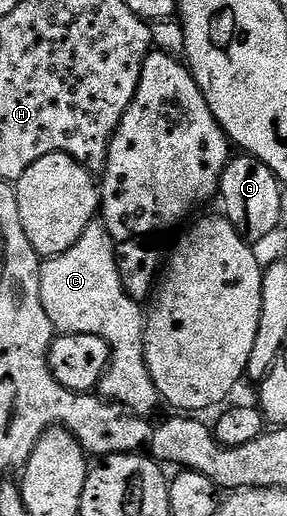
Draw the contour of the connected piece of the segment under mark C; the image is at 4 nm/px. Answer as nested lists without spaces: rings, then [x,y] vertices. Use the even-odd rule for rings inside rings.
[[[96,220],[81,232],[81,240],[69,248],[69,252],[61,252],[61,256],[48,258],[39,267],[41,280],[41,304],[45,304],[45,312],[54,324],[59,334],[88,334],[101,336],[111,349],[111,362],[107,371],[99,381],[97,390],[109,402],[115,402],[124,410],[136,416],[151,416],[155,405],[160,405],[161,399],[153,384],[153,376],[149,376],[149,368],[145,364],[145,348],[143,347],[143,328],[145,325],[145,310],[136,299],[128,296],[117,268],[115,245],[109,232],[103,227],[102,221]]]

